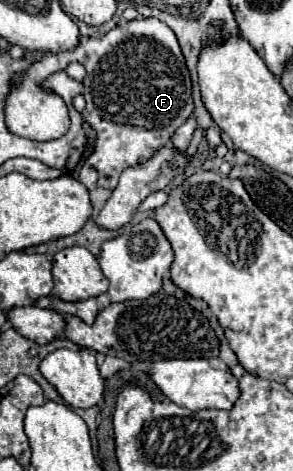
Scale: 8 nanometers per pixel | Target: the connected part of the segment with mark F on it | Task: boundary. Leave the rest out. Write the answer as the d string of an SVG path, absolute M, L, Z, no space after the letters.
M145 19L145 25L153 25L149 31L147 29L135 31L135 25L137 21L131 21L123 29L119 29L117 25L103 37L81 37L75 49L61 51L61 53L47 53L41 61L33 63L33 67L29 69L29 77L49 77L55 71L63 71L73 61L79 61L87 69L87 75L83 79L83 87L85 87L83 97L87 101L87 107L83 109L81 115L95 129L97 139L91 155L85 159L85 165L97 171L99 175L97 185L105 189L115 189L123 169L137 165L139 159L149 159L159 147L167 145L175 129L181 127L185 119L193 113L191 77L175 33L165 23L153 19Z

